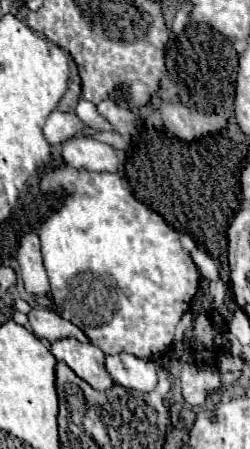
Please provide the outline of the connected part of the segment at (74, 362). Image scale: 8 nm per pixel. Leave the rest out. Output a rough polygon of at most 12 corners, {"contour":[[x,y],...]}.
{"contour":[[76,338],[52,342],[64,360],[92,388],[114,384],[104,368],[104,352]]}

